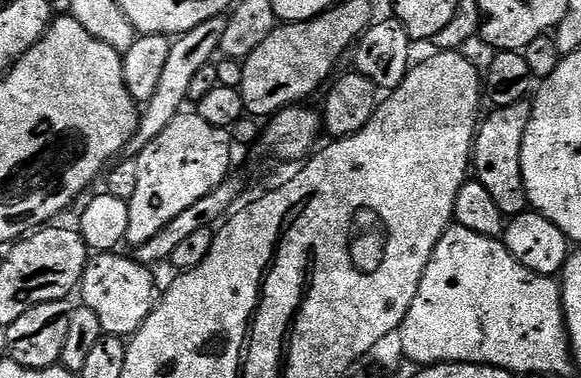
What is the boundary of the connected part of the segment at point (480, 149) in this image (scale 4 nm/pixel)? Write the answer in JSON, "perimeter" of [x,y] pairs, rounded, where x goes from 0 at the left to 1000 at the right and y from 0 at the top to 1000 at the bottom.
{"perimeter":[[[902,262],[880,280],[849,286],[843,299],[843,307],[840,299],[826,320],[821,365],[814,373],[811,444],[818,471],[838,503],[838,513],[852,524],[852,545],[859,545],[859,556],[871,577],[881,577],[910,550],[897,447],[897,399],[917,280],[909,262]]]}

